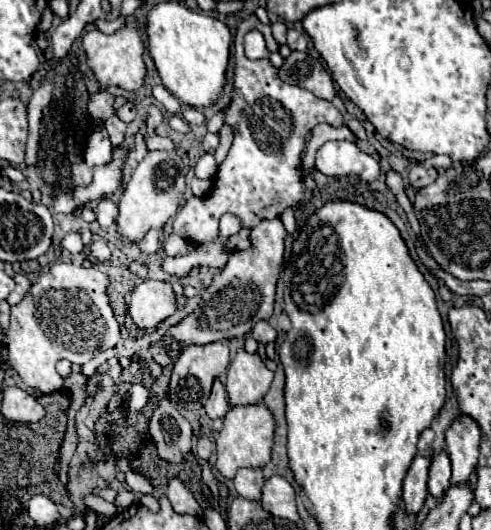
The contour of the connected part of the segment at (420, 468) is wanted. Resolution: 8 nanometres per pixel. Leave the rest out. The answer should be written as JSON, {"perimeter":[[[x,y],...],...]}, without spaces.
{"perimeter":[[[417,455],[403,479],[403,505],[407,513],[419,513],[427,495],[427,469],[429,457]]]}

